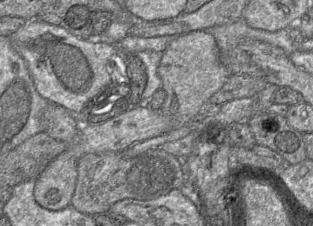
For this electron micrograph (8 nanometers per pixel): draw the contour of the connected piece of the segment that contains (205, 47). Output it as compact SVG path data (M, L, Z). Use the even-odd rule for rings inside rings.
M191 31L174 38L162 52L157 73L166 99L161 111L171 120L172 130L179 128L198 114L203 105L229 78L229 72L219 59L214 37L205 31Z

